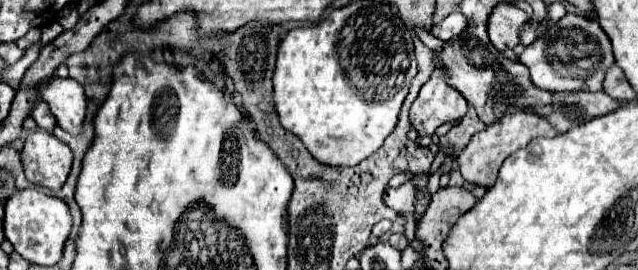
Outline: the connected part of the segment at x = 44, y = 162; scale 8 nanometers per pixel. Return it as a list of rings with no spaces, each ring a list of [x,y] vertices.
[[[44,130],[28,134],[20,158],[26,180],[50,190],[62,188],[72,164],[70,148]]]

